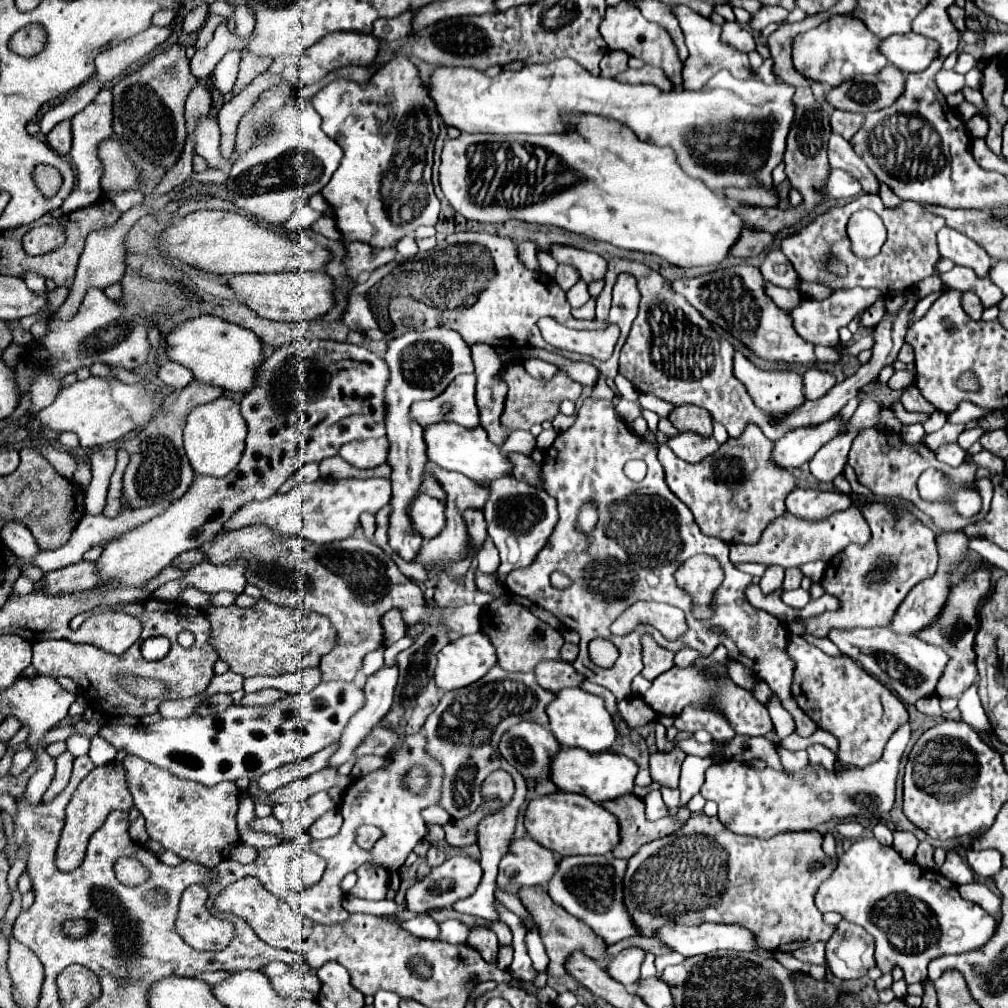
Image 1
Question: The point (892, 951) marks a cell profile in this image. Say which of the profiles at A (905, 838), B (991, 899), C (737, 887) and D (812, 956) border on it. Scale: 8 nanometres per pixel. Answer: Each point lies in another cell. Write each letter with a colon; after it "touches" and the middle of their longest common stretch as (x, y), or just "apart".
A: touches (900, 855)
B: touches (975, 903)
C: touches (818, 887)
D: apart

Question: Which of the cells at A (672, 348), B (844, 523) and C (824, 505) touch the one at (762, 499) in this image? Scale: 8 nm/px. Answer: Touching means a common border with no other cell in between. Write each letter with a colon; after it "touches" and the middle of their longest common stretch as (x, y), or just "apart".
A: touches (758, 428)
B: touches (761, 534)
C: touches (785, 499)

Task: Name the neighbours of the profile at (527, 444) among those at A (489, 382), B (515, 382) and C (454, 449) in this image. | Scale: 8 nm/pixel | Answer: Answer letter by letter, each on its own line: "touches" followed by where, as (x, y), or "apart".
A: touches (505, 438)
B: touches (518, 429)
C: touches (504, 451)

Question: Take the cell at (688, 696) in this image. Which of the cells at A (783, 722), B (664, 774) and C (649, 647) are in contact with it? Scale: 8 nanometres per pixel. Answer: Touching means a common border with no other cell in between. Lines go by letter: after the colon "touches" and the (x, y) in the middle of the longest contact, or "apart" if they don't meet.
A: touches (769, 715)
B: apart
C: touches (662, 673)

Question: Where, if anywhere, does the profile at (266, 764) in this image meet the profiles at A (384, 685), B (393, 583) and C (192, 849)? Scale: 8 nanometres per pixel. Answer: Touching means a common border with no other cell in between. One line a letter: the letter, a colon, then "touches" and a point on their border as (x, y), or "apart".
A: touches (354, 713)
B: touches (339, 679)
C: touches (175, 774)

